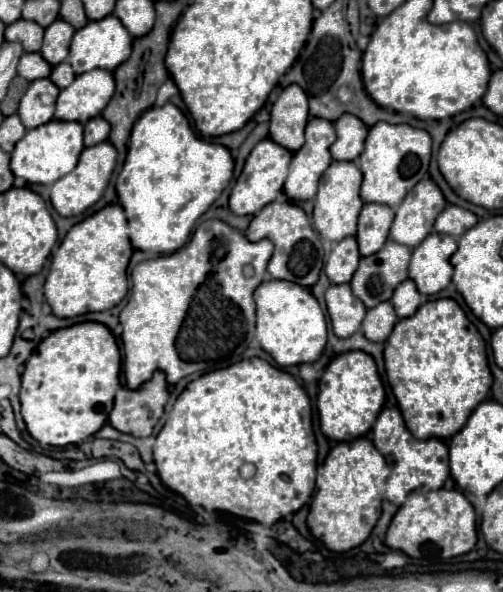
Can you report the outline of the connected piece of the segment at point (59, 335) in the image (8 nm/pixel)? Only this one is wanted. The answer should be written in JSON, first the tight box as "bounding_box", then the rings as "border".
{"bounding_box":[22,321,122,447],"border":[[[94,321],[52,331],[22,373],[22,417],[28,433],[42,445],[64,447],[92,437],[108,419],[116,389],[121,387],[122,360],[112,331]]]}

